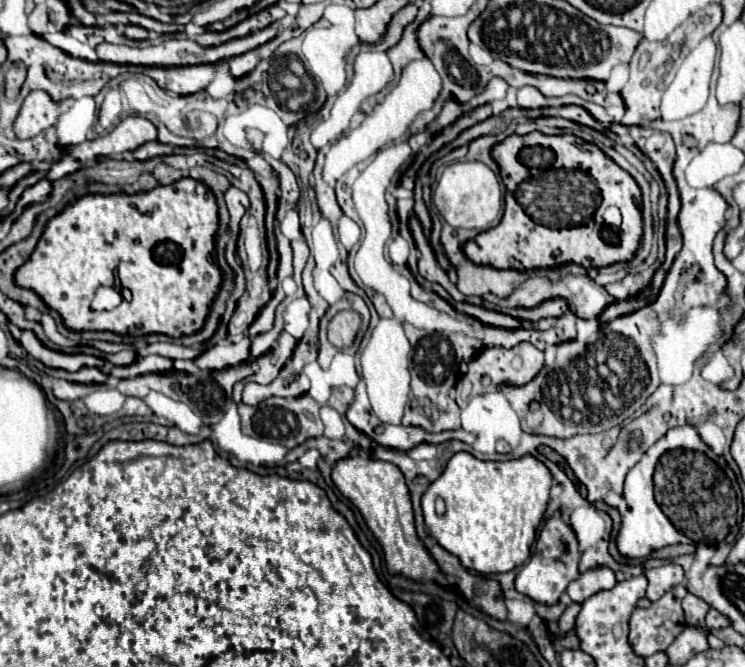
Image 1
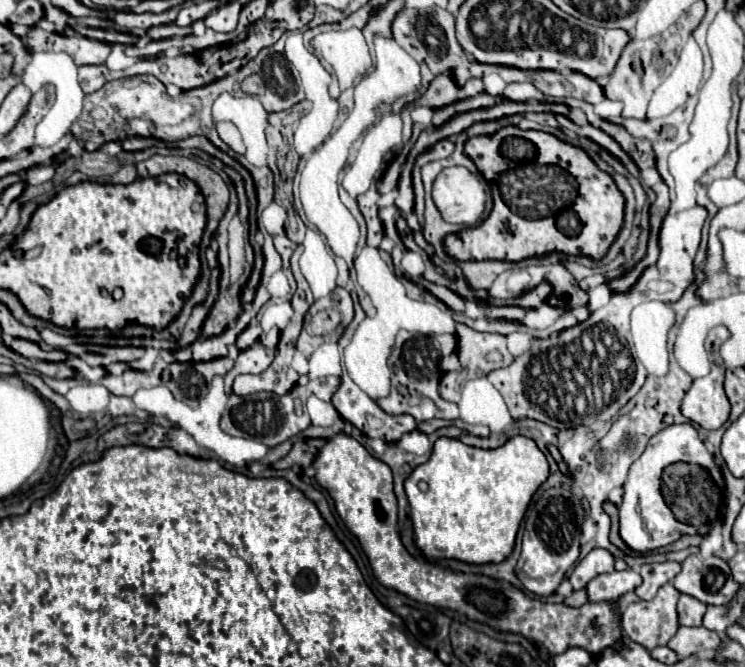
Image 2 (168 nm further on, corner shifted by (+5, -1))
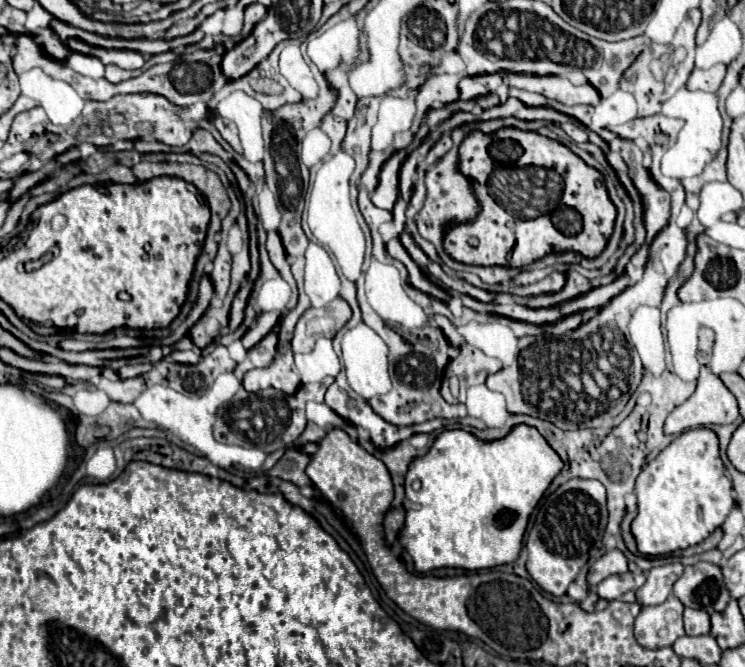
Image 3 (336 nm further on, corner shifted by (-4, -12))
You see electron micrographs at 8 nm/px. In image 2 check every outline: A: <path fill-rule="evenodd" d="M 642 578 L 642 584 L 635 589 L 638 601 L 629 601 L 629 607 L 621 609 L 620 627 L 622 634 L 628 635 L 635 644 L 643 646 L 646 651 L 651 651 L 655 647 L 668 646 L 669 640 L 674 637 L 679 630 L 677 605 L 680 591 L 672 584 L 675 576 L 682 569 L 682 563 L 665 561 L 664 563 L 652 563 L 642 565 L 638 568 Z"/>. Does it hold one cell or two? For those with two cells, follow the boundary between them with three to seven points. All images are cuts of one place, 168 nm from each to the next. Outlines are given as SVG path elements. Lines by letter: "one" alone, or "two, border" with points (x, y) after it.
A: two, border (671, 583), (666, 582), (651, 598), (639, 600)

